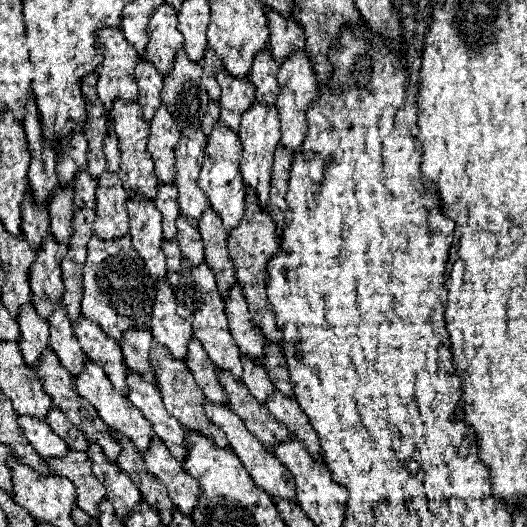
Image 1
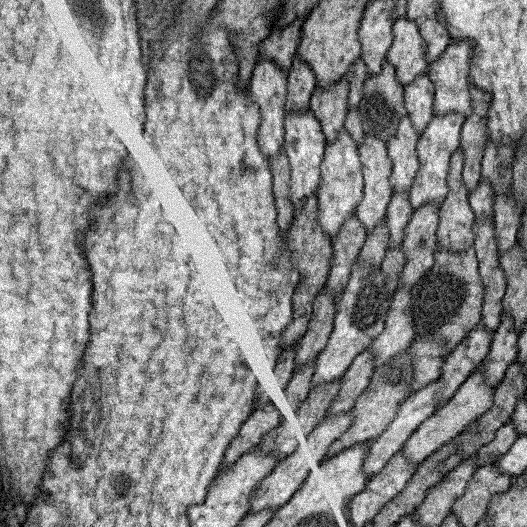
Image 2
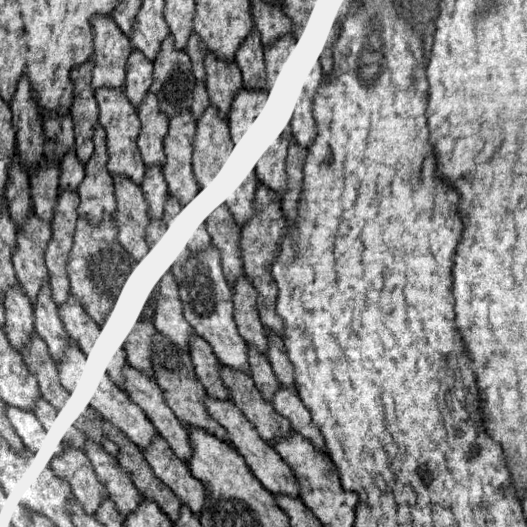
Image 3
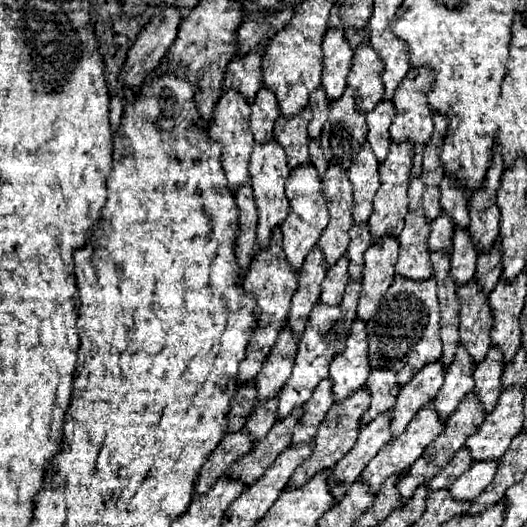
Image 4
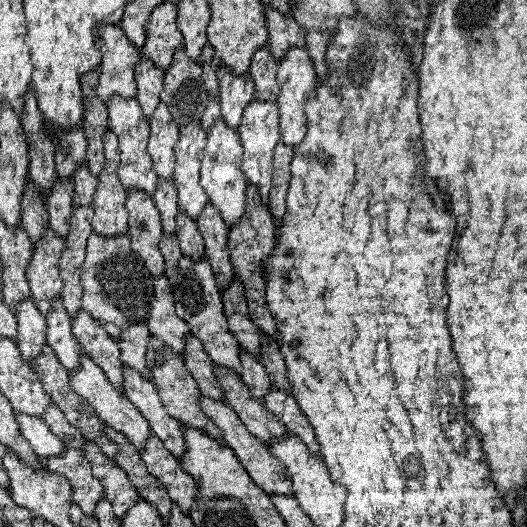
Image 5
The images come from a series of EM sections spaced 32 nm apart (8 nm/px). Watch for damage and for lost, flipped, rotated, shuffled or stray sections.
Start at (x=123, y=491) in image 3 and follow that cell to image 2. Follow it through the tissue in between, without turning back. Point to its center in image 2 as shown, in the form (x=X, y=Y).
(x=435, y=507)

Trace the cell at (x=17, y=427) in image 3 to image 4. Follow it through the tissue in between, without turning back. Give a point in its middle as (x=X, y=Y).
(x=468, y=486)

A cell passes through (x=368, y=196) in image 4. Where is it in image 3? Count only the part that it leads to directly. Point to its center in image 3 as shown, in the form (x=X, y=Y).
(x=154, y=125)

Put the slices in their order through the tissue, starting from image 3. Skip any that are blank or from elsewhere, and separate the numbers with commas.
3, 2, 5, 1, 4

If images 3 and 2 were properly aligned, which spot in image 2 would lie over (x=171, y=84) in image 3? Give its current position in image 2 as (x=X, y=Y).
(x=384, y=107)

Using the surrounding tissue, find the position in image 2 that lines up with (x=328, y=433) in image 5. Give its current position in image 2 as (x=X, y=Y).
(x=208, y=453)

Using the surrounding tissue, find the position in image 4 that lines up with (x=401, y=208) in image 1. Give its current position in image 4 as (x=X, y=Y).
(x=125, y=239)

